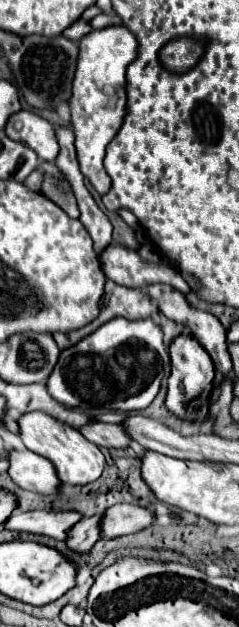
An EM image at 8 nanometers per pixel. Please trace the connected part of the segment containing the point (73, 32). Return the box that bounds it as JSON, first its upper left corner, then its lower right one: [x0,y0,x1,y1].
[63,19,91,41]

